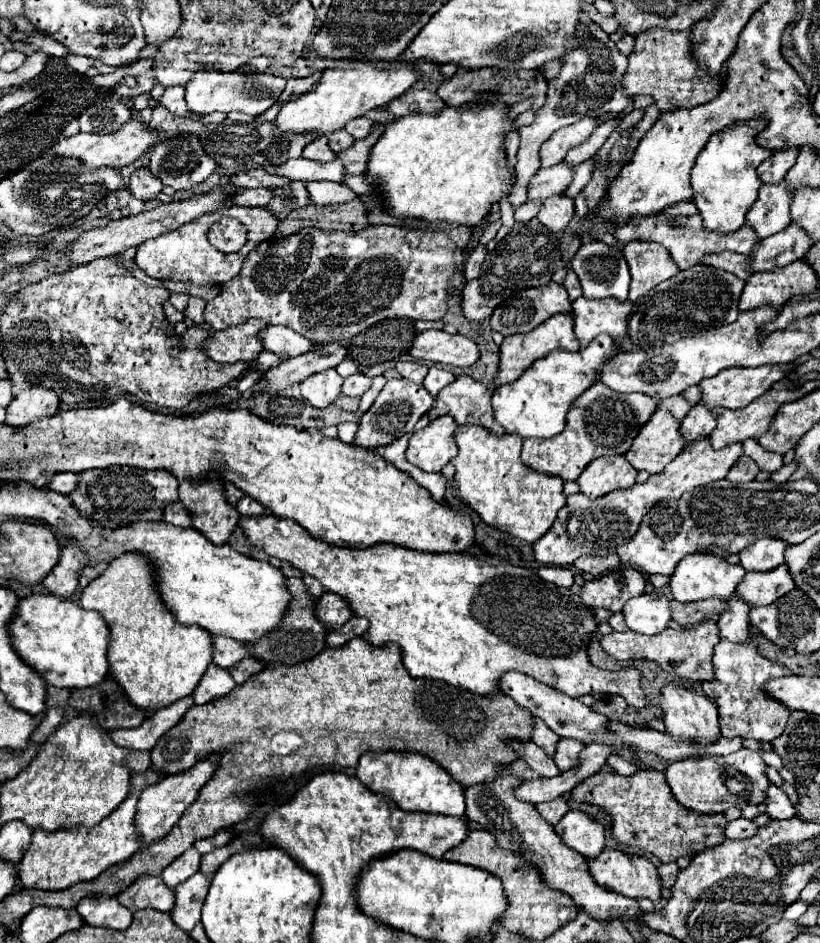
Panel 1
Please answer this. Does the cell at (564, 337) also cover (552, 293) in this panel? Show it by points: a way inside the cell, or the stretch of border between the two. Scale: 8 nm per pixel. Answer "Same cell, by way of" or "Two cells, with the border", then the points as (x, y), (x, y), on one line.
Two cells, with the border (505, 337), (529, 333), (547, 322), (554, 315), (569, 314), (571, 312)

